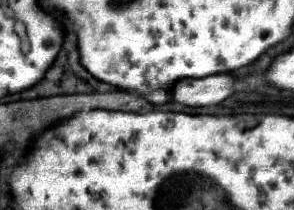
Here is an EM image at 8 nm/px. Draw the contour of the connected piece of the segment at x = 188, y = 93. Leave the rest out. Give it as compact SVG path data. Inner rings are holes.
M210 75L204 79L182 79L174 85L172 99L190 107L218 105L234 93L234 75Z

